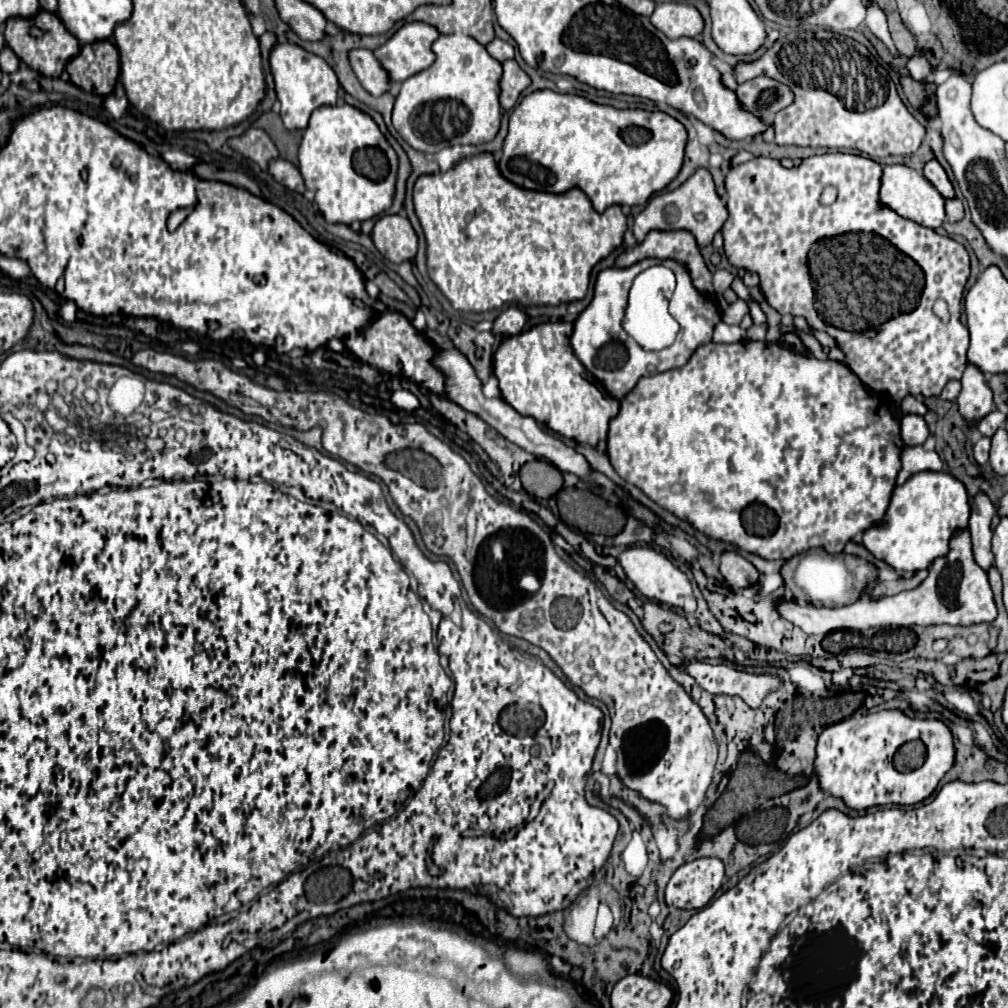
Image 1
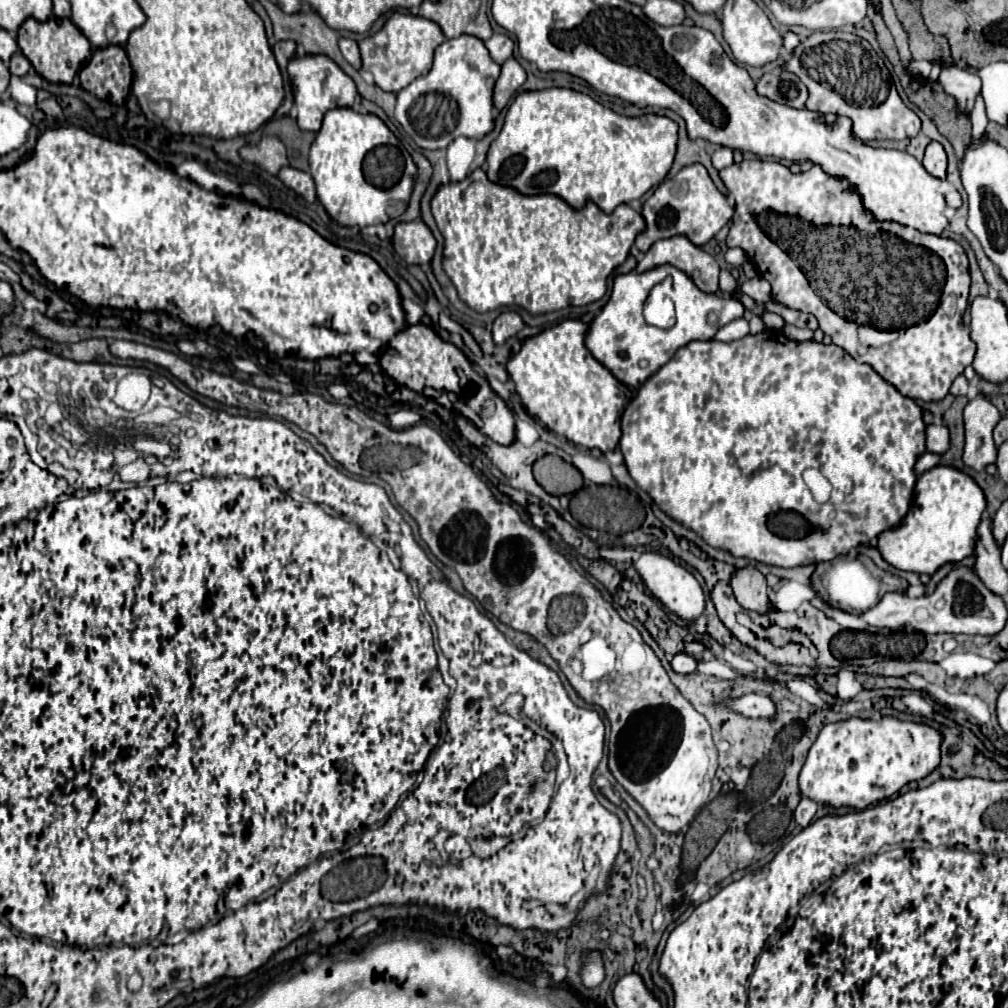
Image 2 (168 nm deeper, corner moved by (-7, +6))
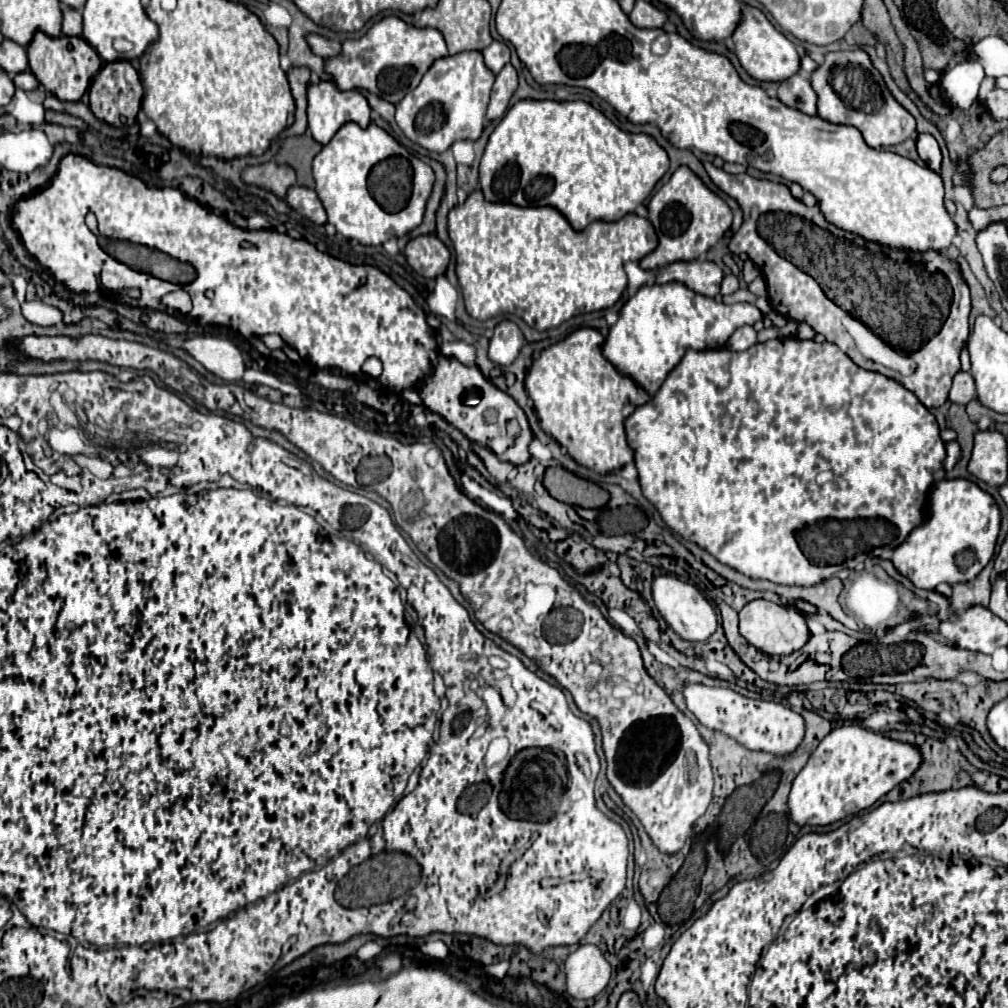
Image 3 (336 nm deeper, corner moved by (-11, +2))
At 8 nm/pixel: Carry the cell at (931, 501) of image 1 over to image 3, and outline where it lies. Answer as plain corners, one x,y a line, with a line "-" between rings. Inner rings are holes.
965,478
955,480
939,480
935,482
931,494
929,494
929,510
925,524
919,524
907,536
899,548
895,548
891,562
893,566
909,578
917,588
933,590
937,584
957,584
969,580
973,574
979,574
987,562
993,558
997,534
999,534
999,522
1001,514
997,508
997,502
991,494
983,492
975,482
-
973,550
975,552
975,564
969,566
969,570
961,570
957,564
957,554

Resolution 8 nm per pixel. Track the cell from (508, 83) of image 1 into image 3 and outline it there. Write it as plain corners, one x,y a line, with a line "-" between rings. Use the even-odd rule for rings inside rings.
513,64
503,66
503,70
497,74
497,80
493,84
491,102
487,108
487,120
497,120
507,112
509,100
515,94
517,86
519,86
519,74
513,68

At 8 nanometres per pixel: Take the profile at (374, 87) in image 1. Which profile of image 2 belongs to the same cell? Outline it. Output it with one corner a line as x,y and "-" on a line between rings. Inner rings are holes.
339,38
339,50
341,50
343,58
345,58
351,66
359,68
359,46
357,46
355,40
351,40
351,38

